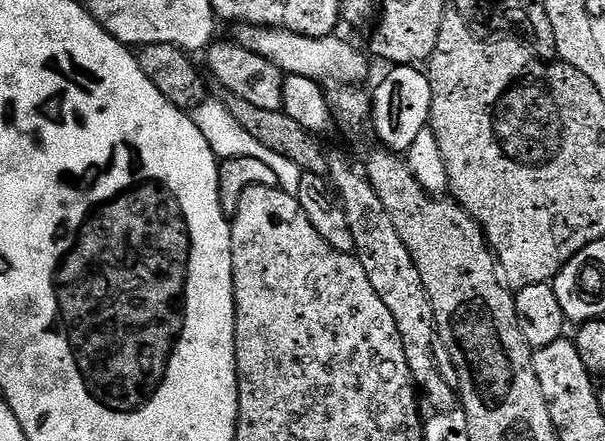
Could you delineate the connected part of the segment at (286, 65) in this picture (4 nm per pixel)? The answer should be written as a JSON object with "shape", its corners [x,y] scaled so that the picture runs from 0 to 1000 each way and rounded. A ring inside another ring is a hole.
{"shape":[[[398,57],[390,63],[390,95],[415,120],[448,138],[471,170],[493,170],[519,179],[532,193],[597,193],[610,170],[610,143],[577,98],[557,88],[555,77],[537,79],[531,88],[516,88],[506,79],[489,79],[466,70],[461,61],[430,57]]]}

